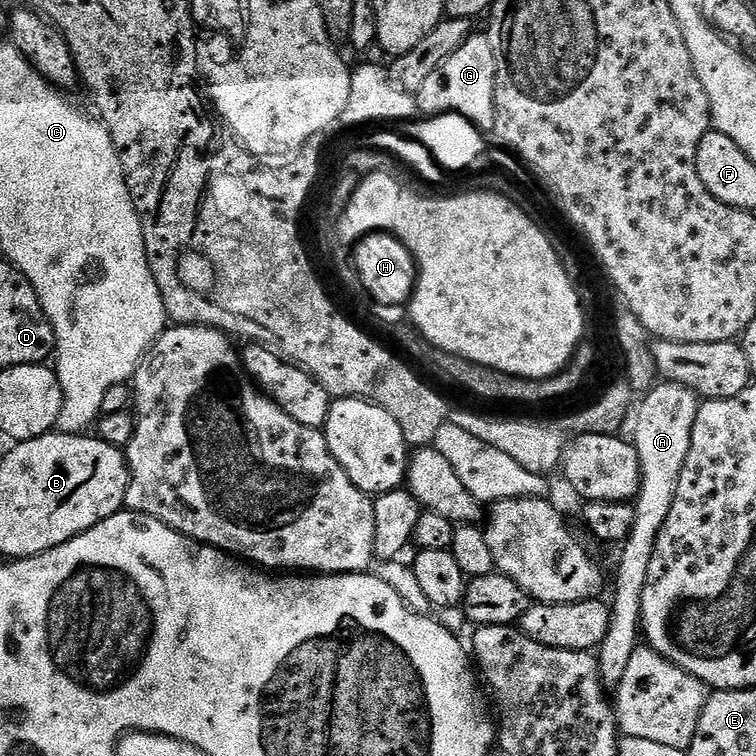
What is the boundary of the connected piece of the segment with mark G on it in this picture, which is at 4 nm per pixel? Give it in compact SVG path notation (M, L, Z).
M471 34L438 66L415 92L416 110L421 117L461 116L488 134L496 126L496 59L487 34Z

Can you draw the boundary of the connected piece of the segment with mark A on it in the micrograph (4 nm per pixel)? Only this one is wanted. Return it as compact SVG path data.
M657 383L651 392L639 401L636 418L636 453L640 463L640 489L632 508L632 529L625 538L620 552L620 565L616 568L616 597L610 600L611 620L604 641L598 647L600 678L603 687L615 690L629 665L630 656L642 640L640 607L642 592L648 580L650 558L658 542L666 518L670 518L670 506L674 506L674 494L682 478L682 466L686 466L686 454L690 454L690 438L694 430L694 418L698 414L701 397L681 384Z

